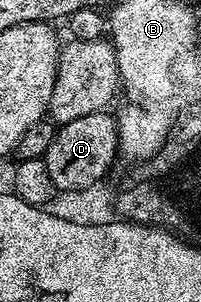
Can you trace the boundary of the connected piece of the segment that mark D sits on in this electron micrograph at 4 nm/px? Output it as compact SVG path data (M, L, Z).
M103 110L84 114L72 122L61 125L55 131L51 145L45 154L48 174L52 177L57 191L84 190L107 179L114 159L119 159L118 121L109 111Z

